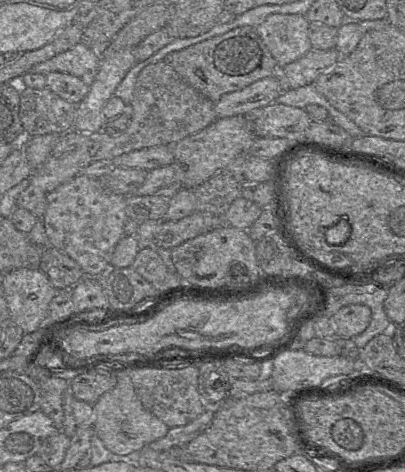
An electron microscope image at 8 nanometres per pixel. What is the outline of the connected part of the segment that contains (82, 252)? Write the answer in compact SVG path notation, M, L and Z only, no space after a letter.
M77 175L47 196L43 223L48 245L72 258L85 276L100 276L111 264L115 246L122 237L126 205L126 196L109 191L98 178Z

